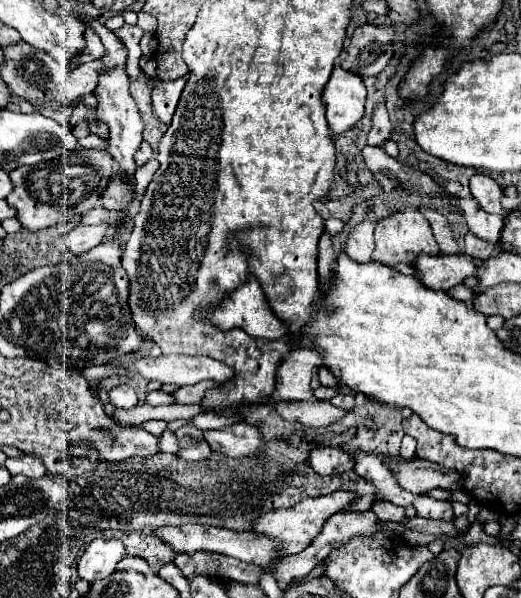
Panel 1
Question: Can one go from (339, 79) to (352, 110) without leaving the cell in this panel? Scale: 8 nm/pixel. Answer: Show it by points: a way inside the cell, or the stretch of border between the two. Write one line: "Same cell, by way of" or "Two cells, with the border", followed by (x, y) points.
Same cell, by way of (345, 95)

